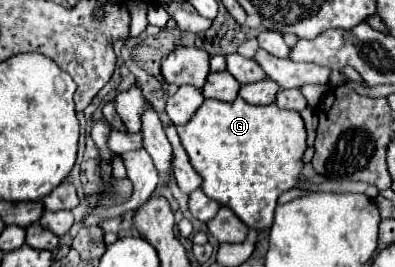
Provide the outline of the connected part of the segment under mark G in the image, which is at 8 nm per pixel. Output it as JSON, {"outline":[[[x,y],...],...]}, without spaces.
{"outline":[[[237,98],[235,102],[221,102],[221,100],[205,100],[203,102],[203,106],[195,112],[195,116],[187,122],[187,124],[183,124],[183,126],[177,126],[177,132],[179,132],[179,138],[181,138],[181,144],[183,144],[183,148],[185,148],[185,152],[189,154],[189,160],[191,160],[191,166],[201,174],[201,178],[203,178],[203,184],[201,184],[201,190],[209,196],[209,198],[213,198],[213,200],[217,200],[217,202],[221,202],[223,206],[227,206],[227,208],[231,208],[249,228],[253,228],[253,230],[257,230],[257,232],[263,232],[263,230],[269,230],[271,228],[271,224],[273,224],[273,210],[275,210],[275,206],[277,206],[277,198],[279,198],[279,194],[283,194],[285,190],[291,190],[291,188],[295,188],[299,182],[301,182],[301,174],[303,174],[303,152],[305,152],[305,148],[307,148],[307,134],[305,134],[305,126],[303,126],[303,120],[301,120],[301,116],[299,116],[299,112],[293,112],[293,110],[281,110],[281,108],[277,108],[275,104],[267,104],[267,106],[251,106],[251,104],[247,104],[245,100],[241,100],[241,98]]]}

